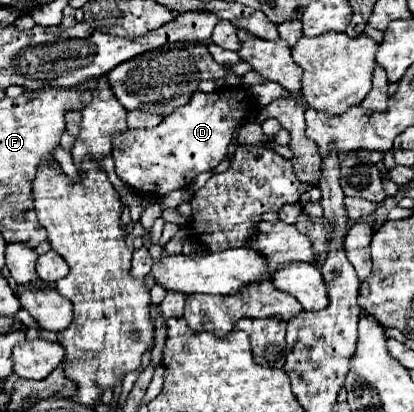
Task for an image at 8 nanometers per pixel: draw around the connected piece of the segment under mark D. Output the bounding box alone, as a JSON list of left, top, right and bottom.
[113,91,251,195]

